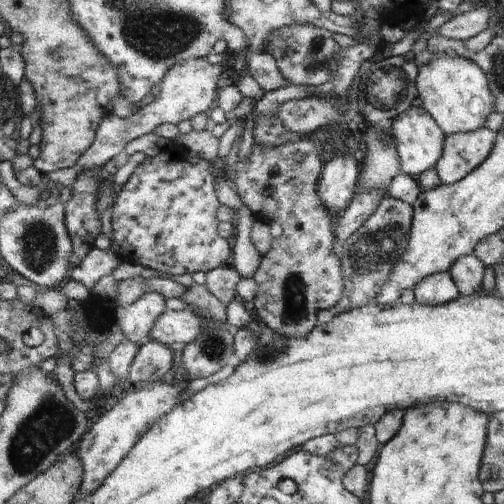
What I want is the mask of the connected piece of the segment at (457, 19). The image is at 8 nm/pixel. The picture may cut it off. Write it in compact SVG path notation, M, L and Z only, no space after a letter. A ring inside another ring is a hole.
M487 4L476 12L462 12L439 26L438 34L455 40L469 40L472 36L486 28L489 11L493 5Z

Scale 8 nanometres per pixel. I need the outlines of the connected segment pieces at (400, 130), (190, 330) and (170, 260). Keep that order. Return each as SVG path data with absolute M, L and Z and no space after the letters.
M411 106L405 112L399 114L392 125L393 138L401 162L401 170L409 176L421 176L427 170L435 169L446 144L446 133L429 112L421 106Z
M169 309L156 321L155 328L151 330L151 341L159 341L165 345L191 344L199 338L200 331L212 323L212 320L201 318L191 309Z
M169 144L162 151L154 157L146 157L145 160L139 164L129 180L121 187L116 203L112 206L111 211L111 225L112 236L115 244L119 246L118 255L124 262L135 262L142 264L144 267L150 267L167 274L195 274L195 272L208 273L209 270L216 269L217 266L223 266L227 262L227 258L234 252L232 246L229 245L227 239L219 236L219 218L217 218L217 210L219 210L219 198L215 190L215 180L209 168L209 162L199 155L191 154L187 149L181 148L178 145Z

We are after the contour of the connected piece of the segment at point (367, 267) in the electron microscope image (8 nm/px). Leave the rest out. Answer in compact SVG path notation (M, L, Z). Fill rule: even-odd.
M384 197L373 216L357 232L354 232L345 244L340 246L338 255L342 260L346 290L337 306L318 312L321 324L329 324L337 316L355 308L363 308L375 301L381 286L389 282L391 274L395 272L395 264L409 248L409 235L412 233L414 216L414 208L411 204L395 197Z

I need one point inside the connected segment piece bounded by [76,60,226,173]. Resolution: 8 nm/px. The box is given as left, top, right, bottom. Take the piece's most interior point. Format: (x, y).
(188, 89)

